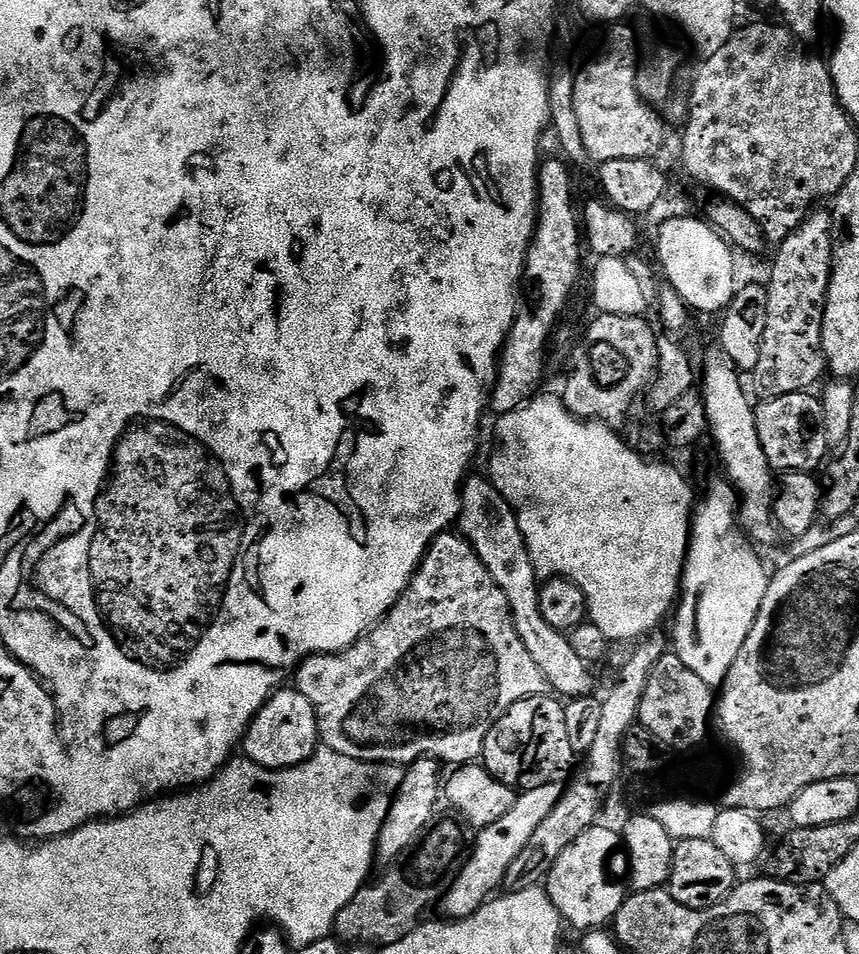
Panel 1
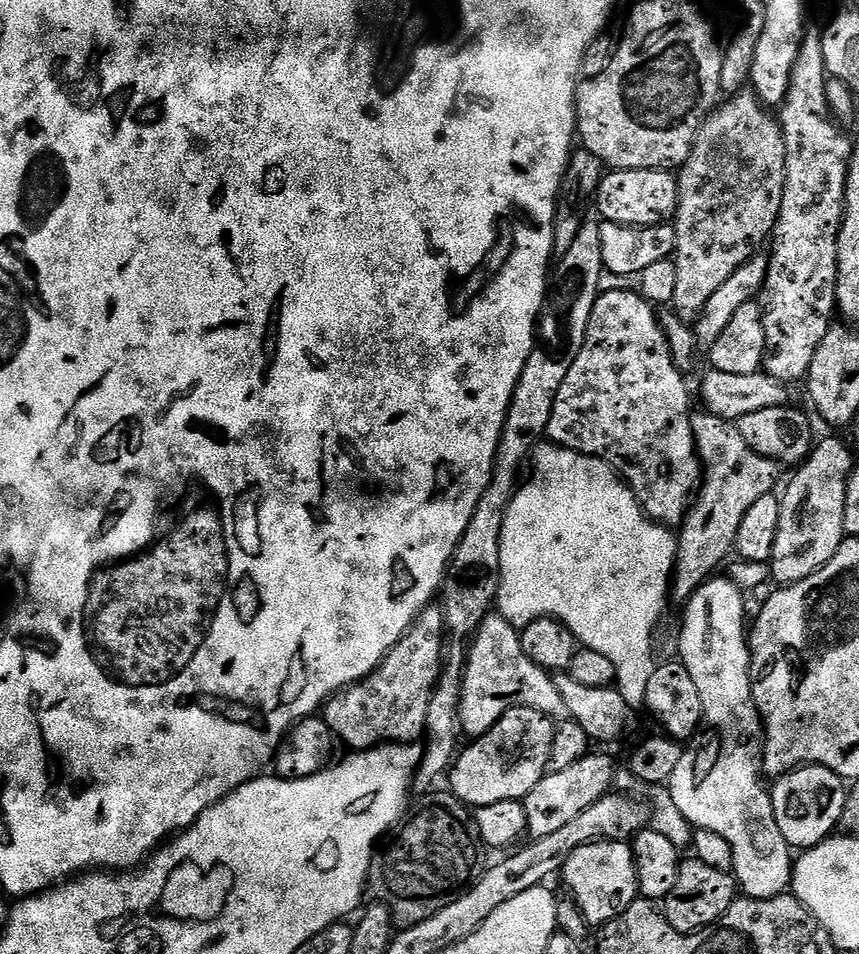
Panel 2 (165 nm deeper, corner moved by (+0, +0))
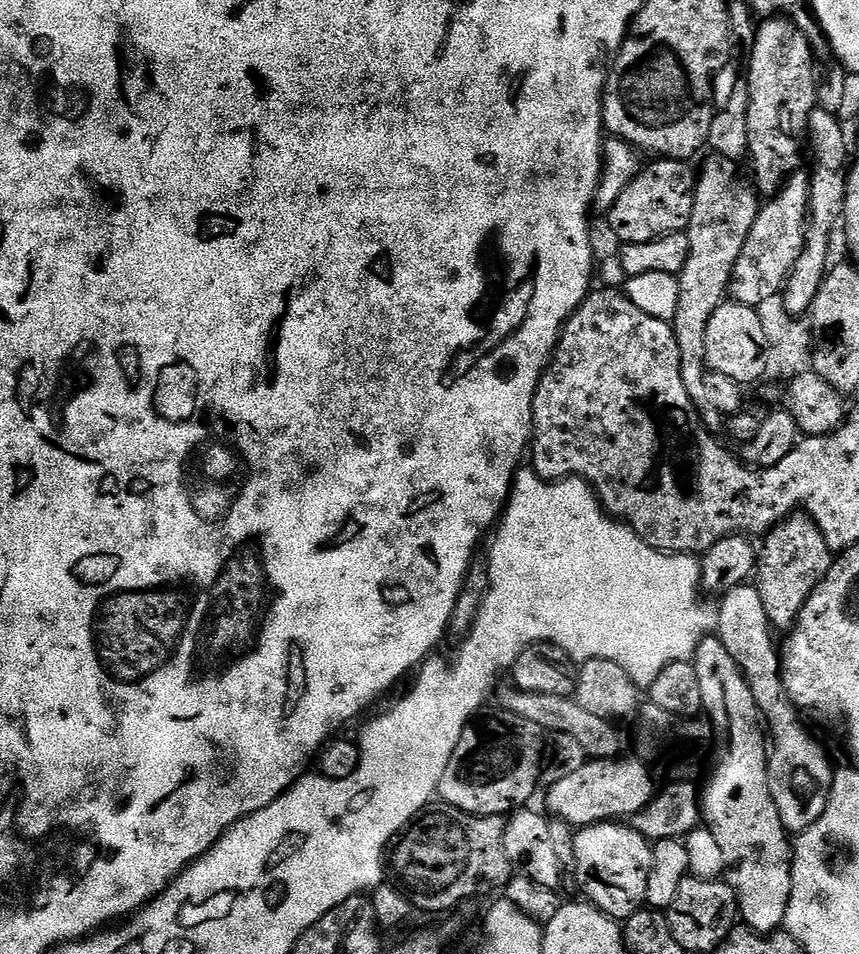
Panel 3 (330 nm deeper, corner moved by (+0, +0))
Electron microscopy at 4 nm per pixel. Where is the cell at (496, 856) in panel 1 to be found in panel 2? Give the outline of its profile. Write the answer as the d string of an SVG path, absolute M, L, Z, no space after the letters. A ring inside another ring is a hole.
M589 754L574 762L574 766L566 766L566 770L549 771L522 801L528 819L527 835L535 838L555 834L577 814L582 814L582 810L587 810L589 806L594 806L594 802L607 796L613 784L614 767L612 768L612 760L608 756Z

